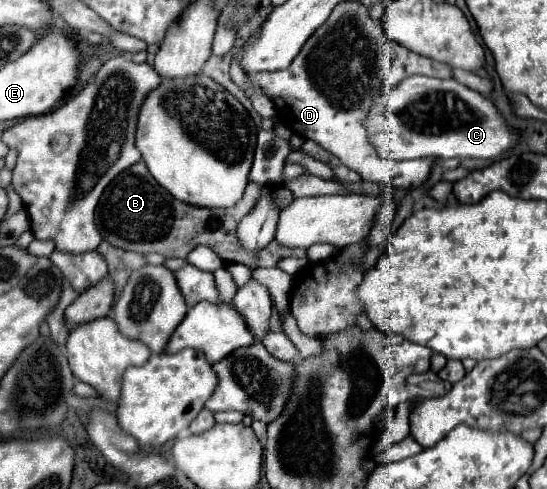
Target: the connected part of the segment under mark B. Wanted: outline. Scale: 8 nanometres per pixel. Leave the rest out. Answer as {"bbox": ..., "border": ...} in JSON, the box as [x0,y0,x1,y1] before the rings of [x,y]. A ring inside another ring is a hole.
{"bbox":[95,161,307,267],"border":[[[143,161],[131,165],[127,171],[119,173],[109,187],[103,191],[99,205],[95,209],[95,223],[105,241],[115,247],[137,251],[137,253],[161,253],[165,257],[181,257],[185,259],[189,251],[197,245],[211,247],[223,261],[227,263],[243,263],[247,267],[275,267],[279,259],[285,257],[307,257],[305,249],[279,247],[275,239],[259,251],[259,255],[251,255],[251,251],[243,251],[237,241],[237,225],[247,211],[259,201],[259,187],[249,183],[245,195],[239,203],[229,209],[221,207],[195,207],[175,199],[169,191],[165,191],[149,173]]]}

